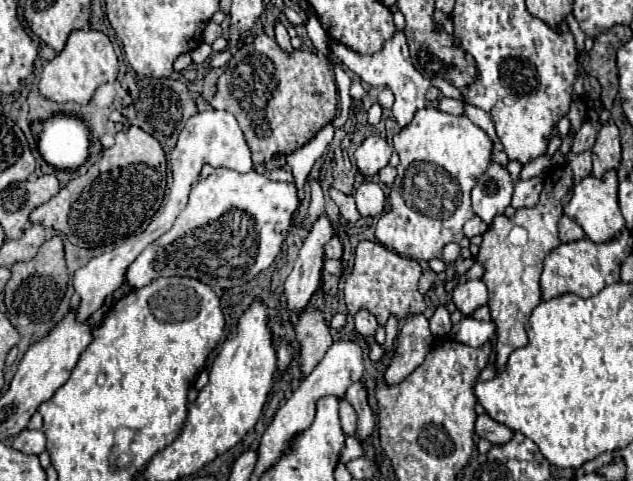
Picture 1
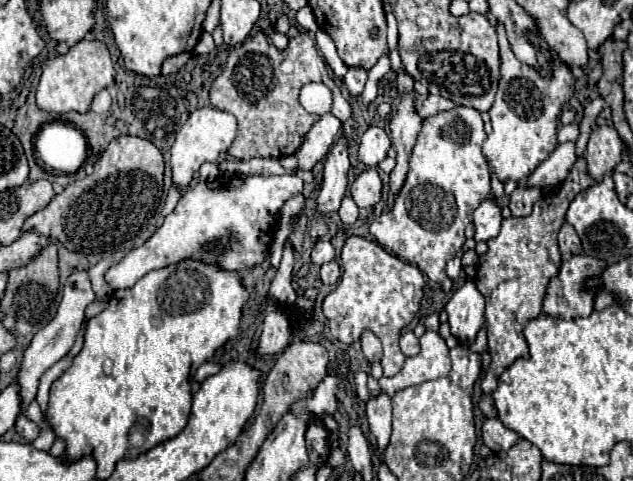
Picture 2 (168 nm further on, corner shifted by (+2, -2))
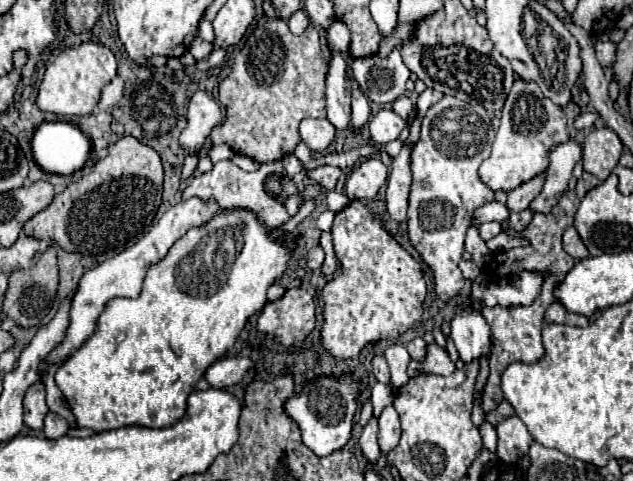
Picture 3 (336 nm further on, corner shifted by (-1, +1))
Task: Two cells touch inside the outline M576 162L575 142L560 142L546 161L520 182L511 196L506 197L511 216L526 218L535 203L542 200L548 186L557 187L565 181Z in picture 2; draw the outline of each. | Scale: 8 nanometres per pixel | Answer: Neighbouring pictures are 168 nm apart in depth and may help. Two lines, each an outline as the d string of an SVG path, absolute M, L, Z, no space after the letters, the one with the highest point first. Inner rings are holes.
M560 142L546 161L530 173L519 185L525 188L542 189L557 187L565 181L576 162L575 142Z
M518 185L511 193L511 196L506 197L508 207L511 210L511 216L515 218L526 218L532 212L535 203L542 200L544 191L542 189L525 188Z

